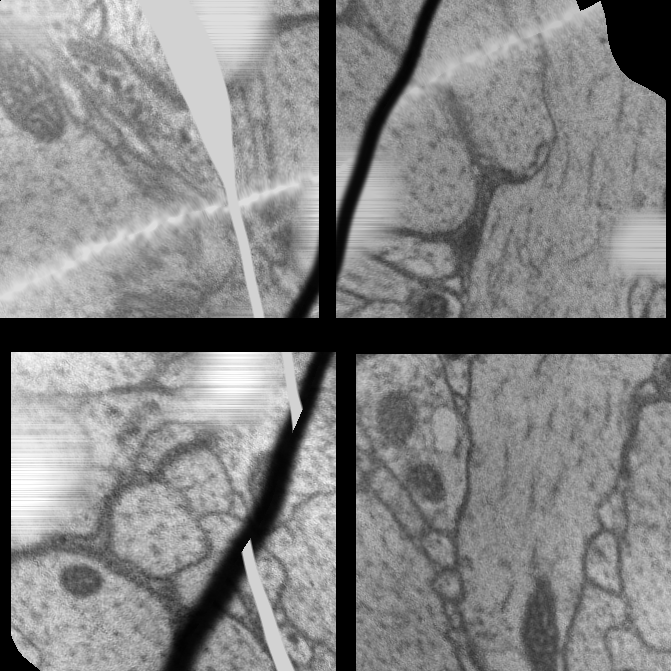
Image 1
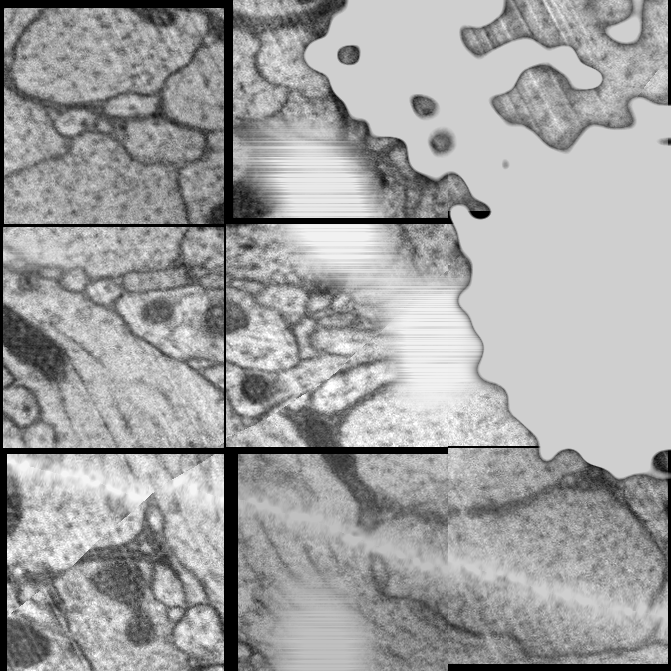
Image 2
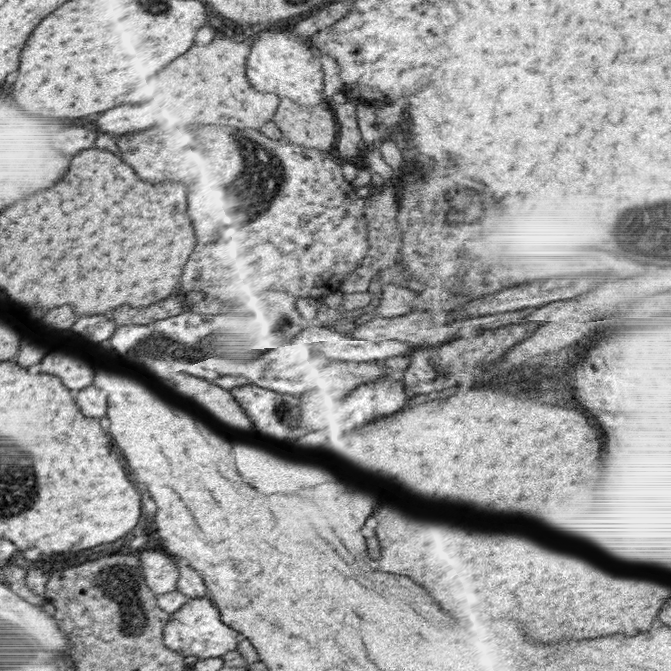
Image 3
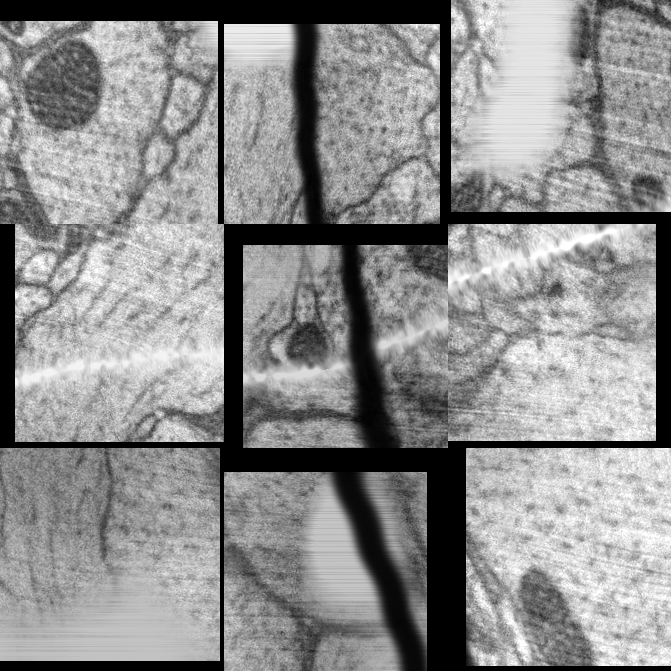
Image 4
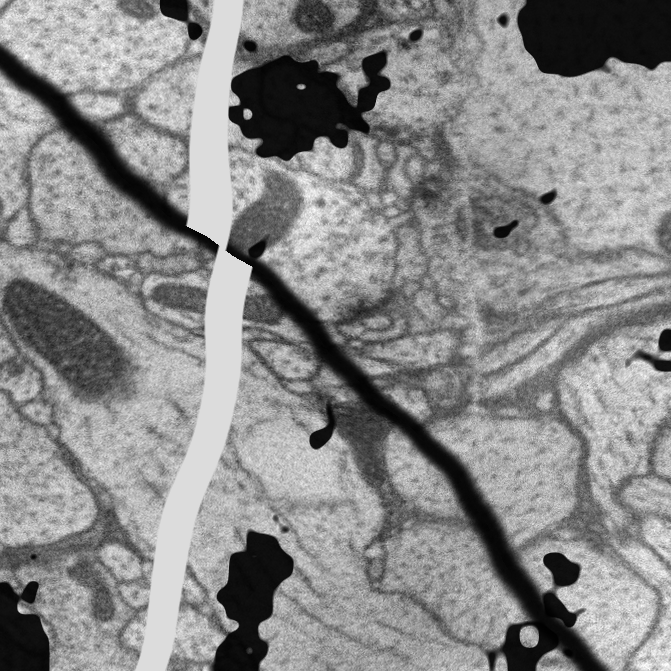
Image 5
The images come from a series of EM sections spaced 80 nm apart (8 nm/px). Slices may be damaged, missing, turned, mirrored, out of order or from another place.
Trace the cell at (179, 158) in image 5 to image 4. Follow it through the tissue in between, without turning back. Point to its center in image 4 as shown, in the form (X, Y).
(466, 116)

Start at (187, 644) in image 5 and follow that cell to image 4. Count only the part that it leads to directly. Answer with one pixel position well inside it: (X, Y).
(25, 301)

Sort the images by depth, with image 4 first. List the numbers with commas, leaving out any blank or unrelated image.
4, 1, 2, 3, 5

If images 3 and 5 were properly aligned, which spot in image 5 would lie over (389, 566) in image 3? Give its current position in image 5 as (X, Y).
(394, 584)

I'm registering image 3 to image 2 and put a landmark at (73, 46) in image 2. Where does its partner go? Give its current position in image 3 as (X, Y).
(78, 56)

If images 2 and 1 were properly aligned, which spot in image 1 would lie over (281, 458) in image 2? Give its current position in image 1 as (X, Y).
(501, 276)

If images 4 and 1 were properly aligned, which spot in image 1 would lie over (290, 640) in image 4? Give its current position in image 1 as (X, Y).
(372, 10)

